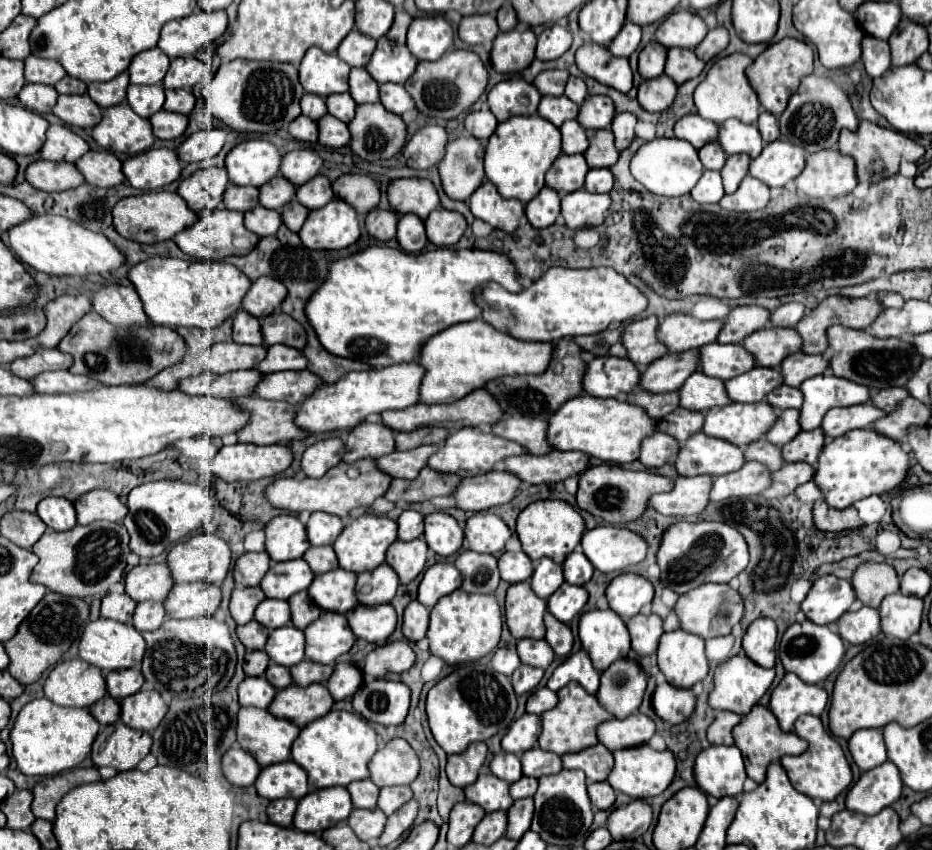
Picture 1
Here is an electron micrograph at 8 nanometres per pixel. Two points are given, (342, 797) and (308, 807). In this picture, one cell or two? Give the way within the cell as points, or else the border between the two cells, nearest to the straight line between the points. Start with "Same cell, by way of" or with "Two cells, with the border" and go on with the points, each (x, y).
Same cell, by way of (328, 802)

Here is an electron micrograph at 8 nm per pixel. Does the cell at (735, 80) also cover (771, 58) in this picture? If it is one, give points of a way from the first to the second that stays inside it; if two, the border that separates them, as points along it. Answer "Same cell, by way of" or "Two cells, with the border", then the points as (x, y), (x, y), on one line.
Two cells, with the border (754, 60), (746, 69), (745, 74), (752, 84), (753, 90), (759, 96), (759, 102), (761, 102), (762, 106), (761, 110)

